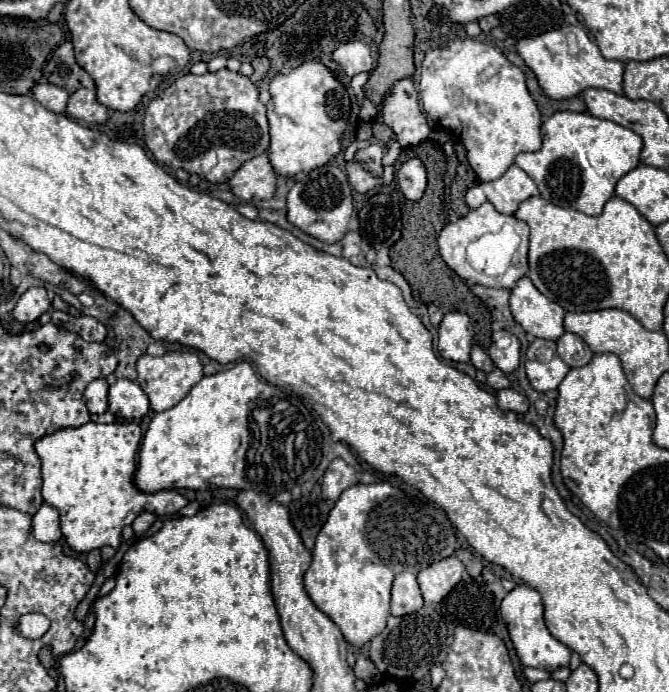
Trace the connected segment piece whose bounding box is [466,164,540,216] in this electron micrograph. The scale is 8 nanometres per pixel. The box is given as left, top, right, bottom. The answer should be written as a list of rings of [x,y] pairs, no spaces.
[[[512,164],[502,178],[472,186],[466,192],[466,204],[470,208],[478,208],[488,200],[490,204],[494,204],[498,212],[512,216],[524,200],[538,194],[540,190],[534,184],[534,180],[516,164]]]

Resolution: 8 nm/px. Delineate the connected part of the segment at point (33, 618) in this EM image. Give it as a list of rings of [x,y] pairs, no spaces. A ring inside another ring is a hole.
[[[34,612],[34,614],[24,614],[20,618],[20,634],[24,638],[30,638],[30,640],[42,638],[48,632],[48,628],[50,628],[50,620],[44,614]]]

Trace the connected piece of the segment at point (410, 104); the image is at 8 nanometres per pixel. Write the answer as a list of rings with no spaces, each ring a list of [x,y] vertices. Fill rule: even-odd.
[[[410,78],[394,83],[392,94],[384,100],[382,118],[394,130],[396,140],[402,146],[414,146],[426,140],[430,134],[430,126],[418,102],[418,92]],[[422,130],[424,130],[424,138],[422,138]]]

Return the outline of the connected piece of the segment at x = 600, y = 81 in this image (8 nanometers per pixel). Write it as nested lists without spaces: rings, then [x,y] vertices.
[[[560,26],[558,30],[522,38],[518,42],[518,54],[526,62],[526,66],[536,74],[540,88],[552,100],[566,100],[580,96],[588,88],[604,88],[614,94],[622,94],[622,78],[624,78],[624,64],[618,60],[606,60],[596,42],[588,38],[582,26]]]

